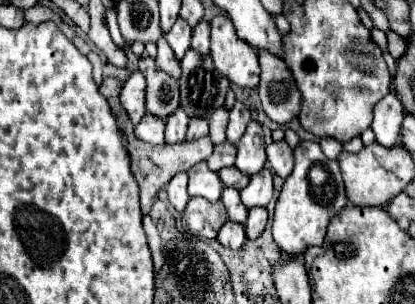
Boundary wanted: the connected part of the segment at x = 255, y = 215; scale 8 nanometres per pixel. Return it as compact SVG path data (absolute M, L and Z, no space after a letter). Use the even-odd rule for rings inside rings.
M255 206L249 210L249 218L247 218L247 224L245 224L245 232L247 232L247 238L249 240L255 240L259 238L259 234L265 230L265 224L267 224L267 208L261 208L261 206Z

